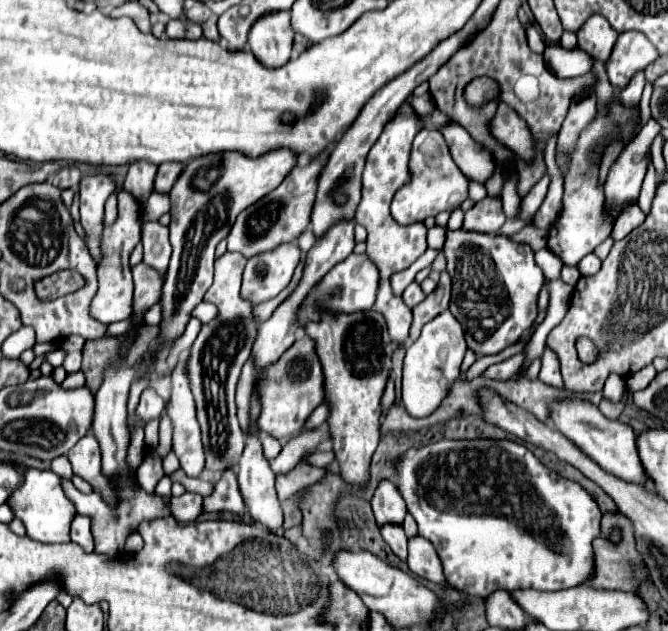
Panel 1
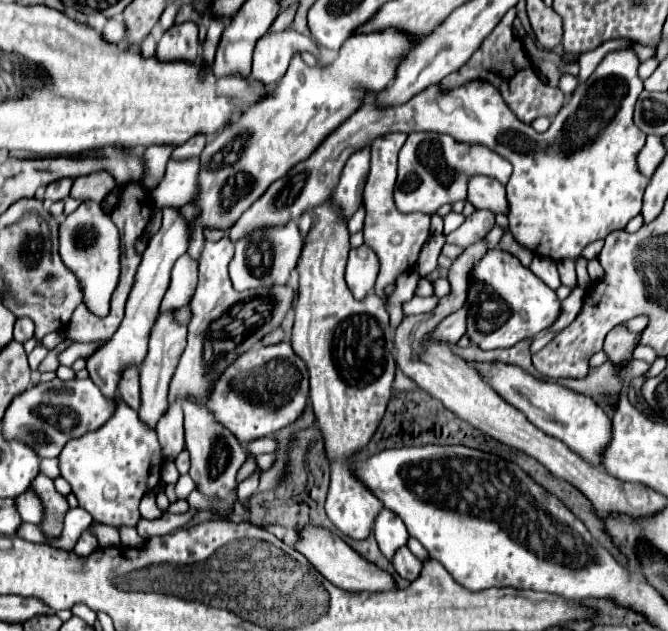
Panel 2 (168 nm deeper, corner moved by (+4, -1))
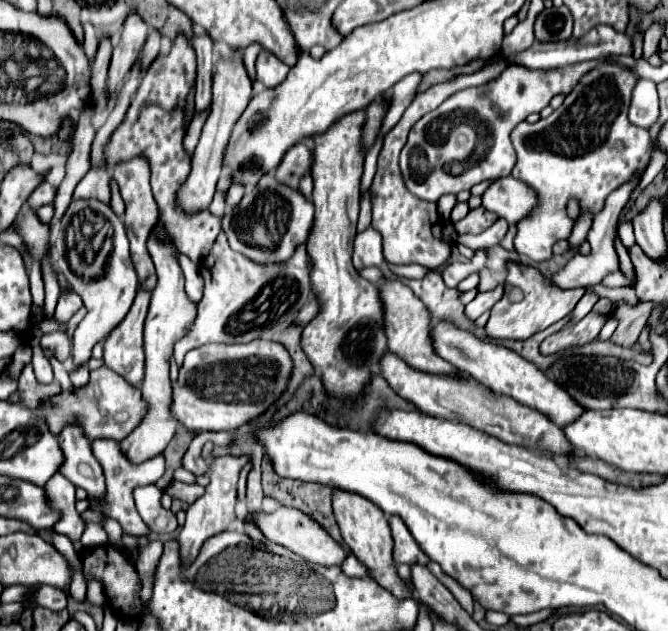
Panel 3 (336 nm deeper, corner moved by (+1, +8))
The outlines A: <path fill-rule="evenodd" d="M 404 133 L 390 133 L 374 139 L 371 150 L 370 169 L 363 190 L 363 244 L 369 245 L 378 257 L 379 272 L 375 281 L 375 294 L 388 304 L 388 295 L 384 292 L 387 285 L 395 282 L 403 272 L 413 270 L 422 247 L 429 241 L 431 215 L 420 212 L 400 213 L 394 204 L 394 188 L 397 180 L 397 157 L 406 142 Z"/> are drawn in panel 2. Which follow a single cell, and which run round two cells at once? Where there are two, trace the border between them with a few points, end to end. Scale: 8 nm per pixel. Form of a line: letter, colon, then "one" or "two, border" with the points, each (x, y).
A: one

